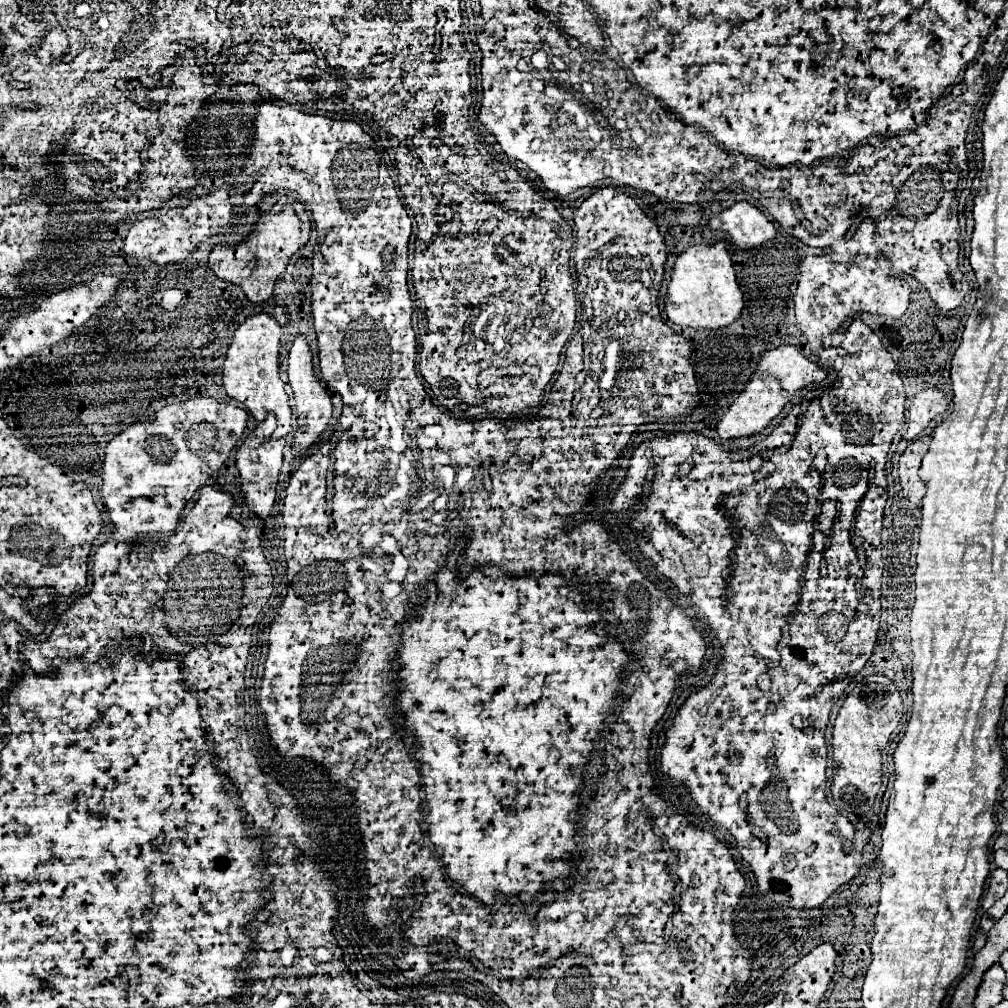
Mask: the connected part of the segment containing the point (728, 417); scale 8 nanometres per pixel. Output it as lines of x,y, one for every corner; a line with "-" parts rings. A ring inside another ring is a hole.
782,345
782,347
776,347
768,353
764,353
758,363
758,371
756,371
754,379
746,385
746,389
740,393
740,397
728,407
728,411
720,419
720,423
716,427
720,439
732,441
738,437
750,437
750,435
760,433
764,427
770,425
770,421
774,417
780,415
780,411
796,395
796,391
810,387
814,383
822,383
824,379
826,379
826,373
816,363
806,359
800,353
800,349
796,349
796,347

